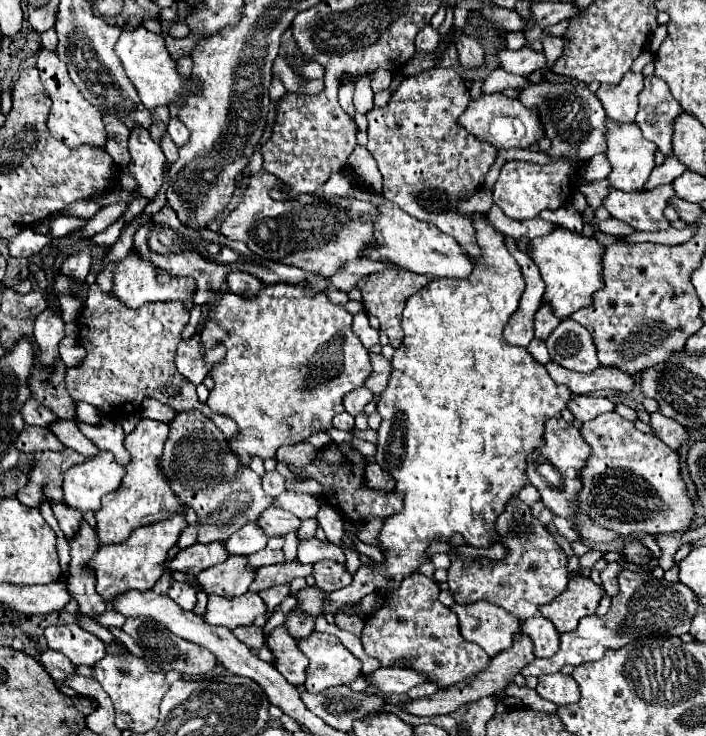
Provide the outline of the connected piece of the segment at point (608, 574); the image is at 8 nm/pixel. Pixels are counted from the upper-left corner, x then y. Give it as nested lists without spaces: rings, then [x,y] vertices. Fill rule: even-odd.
[[[609,563],[605,571],[601,571],[601,585],[605,587],[609,597],[615,597],[619,587],[617,587],[617,571],[621,571],[623,567],[619,563]]]

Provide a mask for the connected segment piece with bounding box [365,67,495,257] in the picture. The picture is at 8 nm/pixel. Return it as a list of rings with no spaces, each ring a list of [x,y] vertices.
[[[433,67],[405,77],[389,103],[367,111],[365,117],[369,121],[367,151],[383,175],[383,197],[405,213],[433,223],[441,233],[453,237],[471,257],[477,257],[481,249],[475,245],[471,219],[457,213],[457,203],[465,195],[477,193],[495,161],[495,147],[457,125],[469,101],[471,95],[453,69]]]

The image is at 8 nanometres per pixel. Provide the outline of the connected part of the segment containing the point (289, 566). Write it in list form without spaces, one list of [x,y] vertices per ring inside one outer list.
[[[275,563],[269,567],[261,567],[255,571],[255,579],[249,587],[249,591],[259,593],[263,589],[269,589],[273,585],[283,585],[291,583],[295,577],[309,577],[313,573],[313,565],[303,565],[303,563]]]

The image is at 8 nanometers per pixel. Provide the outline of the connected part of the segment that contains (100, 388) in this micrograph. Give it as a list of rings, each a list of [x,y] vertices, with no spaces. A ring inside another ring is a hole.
[[[97,283],[89,287],[89,295],[85,307],[79,317],[79,341],[87,351],[85,361],[79,367],[67,369],[67,391],[75,401],[87,401],[99,409],[99,413],[107,419],[123,419],[125,413],[135,411],[145,397],[153,397],[175,411],[185,409],[201,409],[207,417],[212,418],[213,411],[197,401],[195,385],[189,385],[185,377],[181,377],[173,365],[177,343],[181,341],[181,331],[189,321],[189,313],[181,301],[165,301],[165,303],[147,303],[139,309],[123,307],[113,295],[101,293]]]

